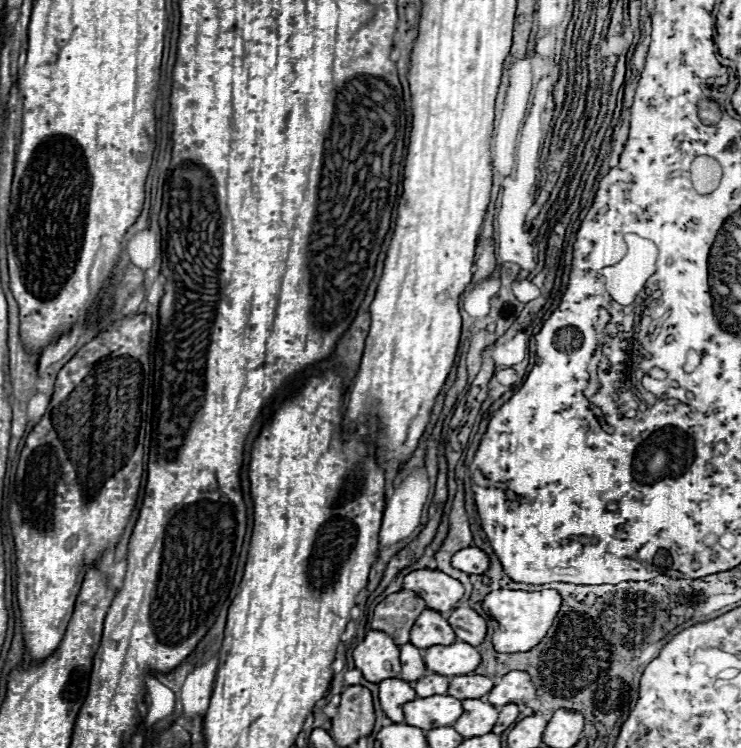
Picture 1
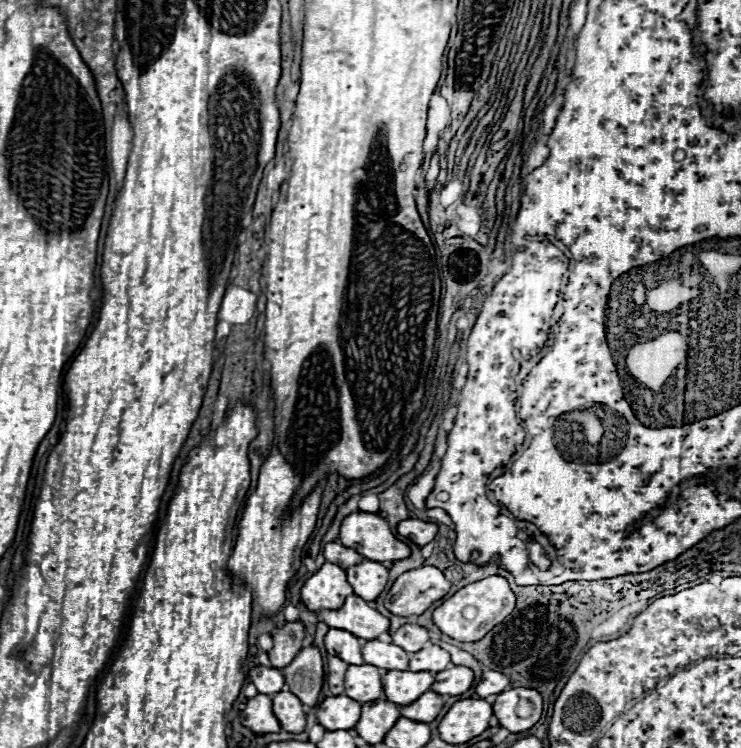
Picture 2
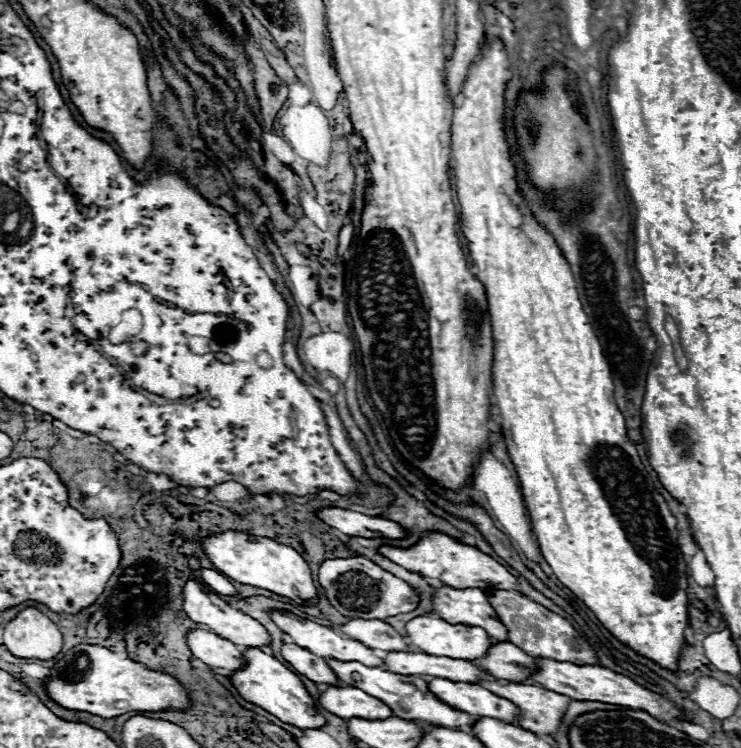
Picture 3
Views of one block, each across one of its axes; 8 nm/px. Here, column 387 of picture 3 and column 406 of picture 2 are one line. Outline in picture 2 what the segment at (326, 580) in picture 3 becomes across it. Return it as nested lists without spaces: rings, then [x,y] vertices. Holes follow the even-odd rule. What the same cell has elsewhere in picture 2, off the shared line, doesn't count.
[[[420,566],[400,574],[388,596],[384,598],[384,606],[396,616],[420,616],[432,602],[440,600],[450,590],[450,582],[444,574],[434,566]]]

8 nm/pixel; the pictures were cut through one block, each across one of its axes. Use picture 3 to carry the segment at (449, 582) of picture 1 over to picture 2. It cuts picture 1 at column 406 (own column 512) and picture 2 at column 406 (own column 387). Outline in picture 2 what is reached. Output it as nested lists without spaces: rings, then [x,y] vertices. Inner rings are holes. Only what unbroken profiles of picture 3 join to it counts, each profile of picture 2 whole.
[[[352,512],[342,520],[340,536],[342,544],[356,548],[364,558],[376,562],[394,562],[410,556],[410,548],[396,540],[388,522],[372,512]]]

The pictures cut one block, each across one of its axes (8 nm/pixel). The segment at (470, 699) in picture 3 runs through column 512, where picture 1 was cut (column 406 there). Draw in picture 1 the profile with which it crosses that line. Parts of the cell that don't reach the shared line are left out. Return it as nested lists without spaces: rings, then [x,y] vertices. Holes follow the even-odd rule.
[[[430,696],[416,698],[414,702],[404,704],[404,716],[408,726],[422,730],[452,726],[464,714],[462,702],[452,696]]]

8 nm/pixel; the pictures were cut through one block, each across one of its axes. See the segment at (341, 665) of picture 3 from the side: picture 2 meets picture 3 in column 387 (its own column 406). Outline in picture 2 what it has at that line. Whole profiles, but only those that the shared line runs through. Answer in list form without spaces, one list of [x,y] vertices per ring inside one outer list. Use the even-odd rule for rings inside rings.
[[[388,670],[380,676],[384,694],[390,702],[404,706],[420,698],[430,690],[434,676],[430,672],[410,672],[410,670]]]

